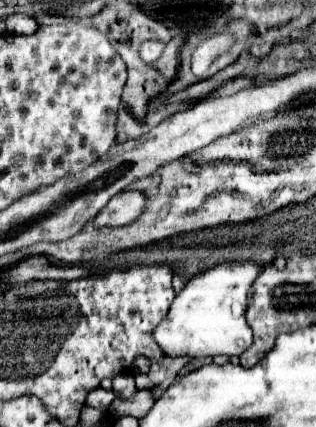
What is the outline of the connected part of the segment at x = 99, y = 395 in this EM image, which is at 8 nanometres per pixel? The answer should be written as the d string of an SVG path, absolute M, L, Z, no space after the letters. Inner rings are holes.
M96 388L96 390L92 390L92 392L88 394L86 404L92 406L92 408L104 408L104 410L106 410L106 408L112 404L114 398L116 398L114 392L106 392L104 388Z

